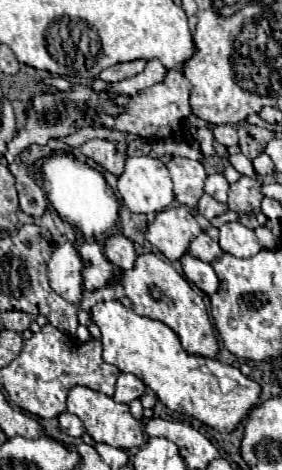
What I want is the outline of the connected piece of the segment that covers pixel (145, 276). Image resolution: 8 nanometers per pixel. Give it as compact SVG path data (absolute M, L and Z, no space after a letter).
M153 251L141 253L137 255L133 269L121 271L121 285L133 305L133 311L137 315L167 323L179 335L181 345L187 353L203 357L217 355L217 337L207 307L203 303L203 297L197 291L193 291L191 285L173 269L171 261Z

